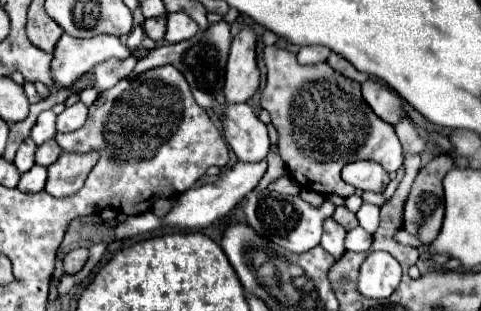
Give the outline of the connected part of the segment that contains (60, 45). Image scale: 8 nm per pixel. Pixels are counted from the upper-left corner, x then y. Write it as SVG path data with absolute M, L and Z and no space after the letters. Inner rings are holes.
M63 34L53 50L53 62L49 68L51 86L65 88L79 80L85 72L93 70L99 62L109 58L127 58L131 50L121 44L115 36L93 36L93 38L73 38Z

